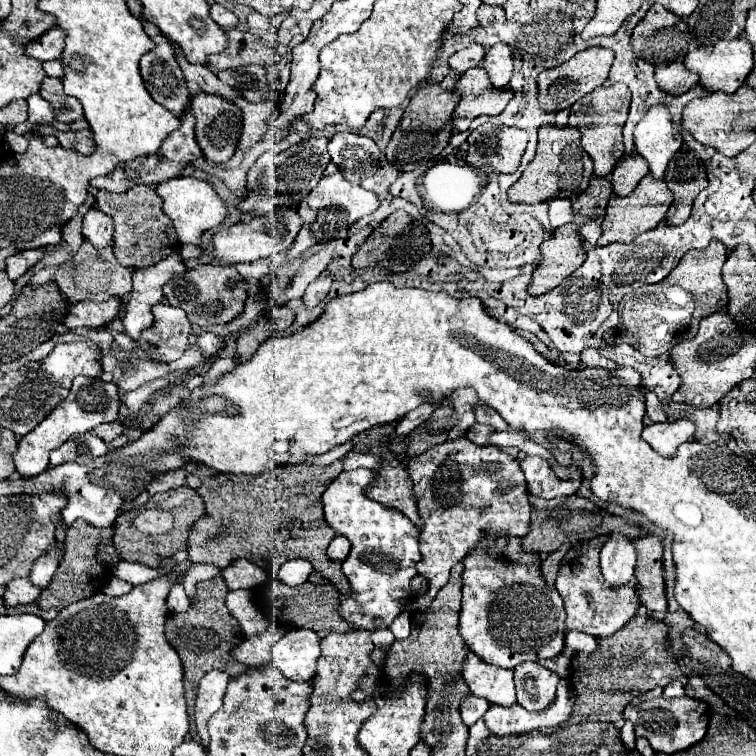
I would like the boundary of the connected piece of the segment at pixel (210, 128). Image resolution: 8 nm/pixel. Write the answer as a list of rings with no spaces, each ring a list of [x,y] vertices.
[[[202,92],[192,98],[190,110],[196,116],[196,140],[198,140],[202,154],[204,154],[204,160],[214,166],[218,166],[220,162],[228,162],[236,152],[240,132],[242,132],[240,108],[228,100],[222,100],[220,96],[212,96],[212,94]]]

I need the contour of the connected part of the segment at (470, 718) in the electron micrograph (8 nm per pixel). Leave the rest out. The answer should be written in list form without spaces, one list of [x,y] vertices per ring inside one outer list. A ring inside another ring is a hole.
[[[468,696],[464,700],[464,704],[460,706],[460,714],[462,714],[462,720],[466,726],[472,726],[474,722],[477,722],[478,718],[482,718],[486,714],[486,710],[490,708],[490,704],[486,700],[480,700],[480,698],[474,698],[474,696]]]

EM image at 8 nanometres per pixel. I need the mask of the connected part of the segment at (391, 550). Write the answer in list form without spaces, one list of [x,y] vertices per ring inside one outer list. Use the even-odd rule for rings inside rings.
[[[368,468],[340,472],[324,490],[320,502],[324,506],[326,524],[352,544],[348,558],[342,562],[342,574],[352,586],[352,594],[342,596],[342,616],[350,620],[354,628],[374,628],[372,620],[382,618],[395,638],[400,640],[410,635],[411,624],[410,613],[402,612],[404,608],[398,598],[412,598],[408,582],[418,575],[416,562],[422,558],[418,542],[420,530],[401,512],[386,508],[362,494],[362,488],[372,480],[374,472]]]

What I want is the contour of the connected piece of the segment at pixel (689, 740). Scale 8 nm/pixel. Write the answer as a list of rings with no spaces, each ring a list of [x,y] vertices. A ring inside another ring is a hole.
[[[688,696],[672,698],[672,700],[658,698],[654,702],[646,700],[638,706],[644,706],[644,708],[628,708],[626,718],[634,724],[636,734],[644,736],[656,752],[666,752],[666,754],[682,752],[682,750],[694,746],[696,742],[700,742],[706,734],[710,710],[708,710],[708,704],[704,704],[702,700],[694,700]]]

